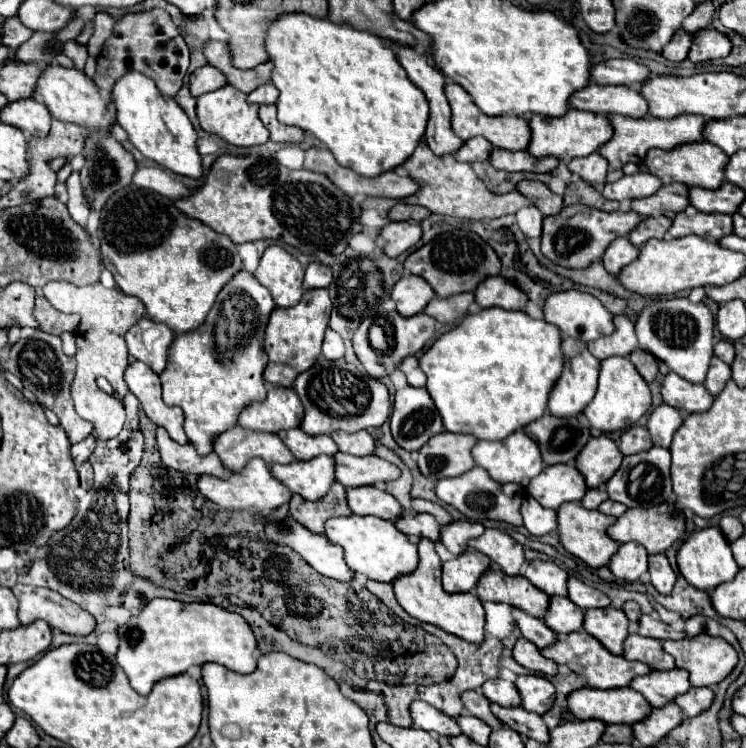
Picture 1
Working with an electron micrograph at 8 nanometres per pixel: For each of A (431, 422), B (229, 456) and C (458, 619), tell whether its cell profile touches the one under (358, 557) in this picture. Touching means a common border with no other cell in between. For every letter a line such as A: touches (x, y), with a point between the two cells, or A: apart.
A: apart
B: apart
C: touches (416, 567)

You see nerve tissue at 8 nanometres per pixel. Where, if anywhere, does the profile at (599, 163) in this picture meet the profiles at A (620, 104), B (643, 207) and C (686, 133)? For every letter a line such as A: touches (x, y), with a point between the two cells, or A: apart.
A: apart
B: apart
C: touches (604, 158)

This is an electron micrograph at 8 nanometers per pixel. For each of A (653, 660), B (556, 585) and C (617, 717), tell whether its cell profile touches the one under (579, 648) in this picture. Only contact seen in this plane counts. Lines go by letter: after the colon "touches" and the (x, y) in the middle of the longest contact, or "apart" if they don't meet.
A: touches (638, 661)
B: apart
C: touches (607, 689)

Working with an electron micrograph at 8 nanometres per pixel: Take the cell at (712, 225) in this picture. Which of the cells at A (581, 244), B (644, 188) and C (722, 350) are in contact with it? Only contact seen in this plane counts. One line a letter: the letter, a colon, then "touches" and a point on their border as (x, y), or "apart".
A: apart
B: apart
C: apart

